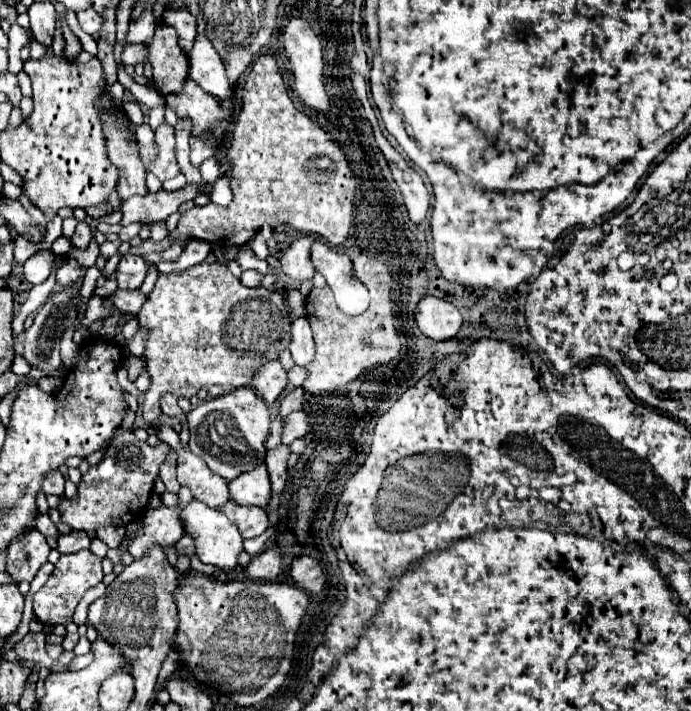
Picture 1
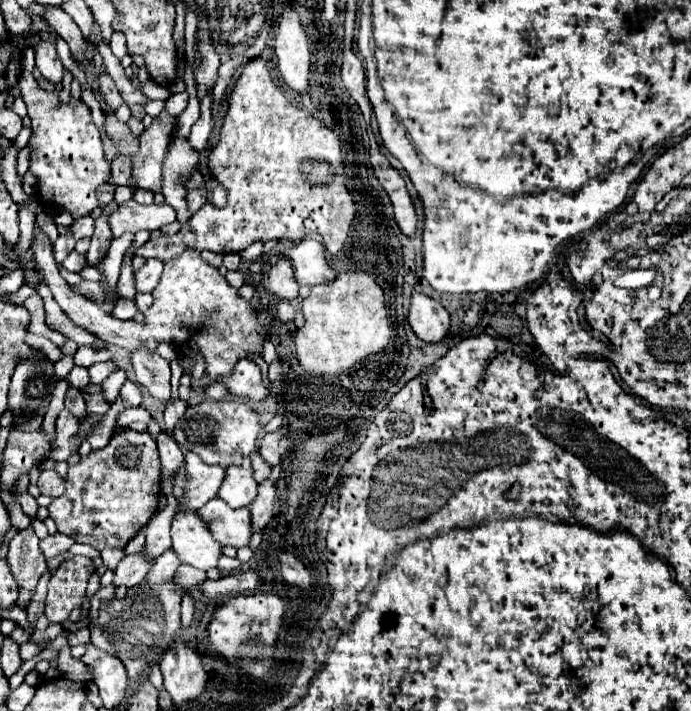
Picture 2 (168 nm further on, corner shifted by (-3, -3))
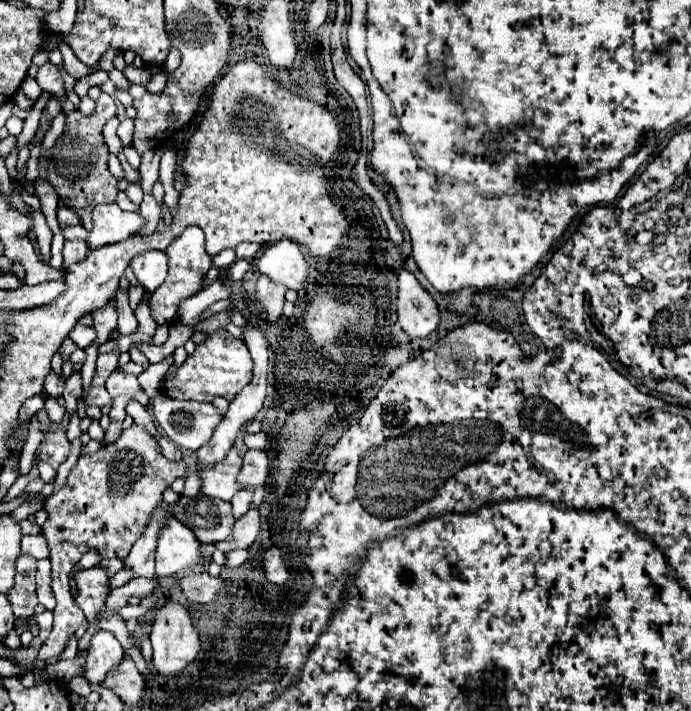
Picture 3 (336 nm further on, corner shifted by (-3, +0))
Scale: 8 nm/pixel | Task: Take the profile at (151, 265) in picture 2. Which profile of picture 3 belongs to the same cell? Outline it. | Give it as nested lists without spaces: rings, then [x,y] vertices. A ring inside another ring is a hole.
[[[149,250],[149,252],[133,258],[131,268],[133,268],[139,284],[147,292],[153,292],[163,284],[167,276],[168,258],[164,251]]]

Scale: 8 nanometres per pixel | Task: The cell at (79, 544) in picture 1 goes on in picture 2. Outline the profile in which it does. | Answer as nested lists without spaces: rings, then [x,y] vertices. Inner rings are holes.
[[[57,533],[57,535],[49,535],[47,539],[39,541],[39,549],[49,559],[49,557],[55,557],[55,555],[67,551],[73,543],[75,541],[71,541],[71,537],[63,537],[61,533]]]

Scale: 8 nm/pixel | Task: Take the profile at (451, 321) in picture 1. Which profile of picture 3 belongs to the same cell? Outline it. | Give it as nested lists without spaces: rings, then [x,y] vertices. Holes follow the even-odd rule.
[[[407,270],[399,272],[397,316],[401,328],[411,338],[427,338],[439,326],[437,302]]]

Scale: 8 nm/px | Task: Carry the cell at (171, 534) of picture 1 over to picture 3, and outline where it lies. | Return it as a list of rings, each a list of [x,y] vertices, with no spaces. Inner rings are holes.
[[[105,568],[81,570],[77,574],[77,604],[85,612],[85,618],[93,622],[97,614],[105,608],[107,596],[111,594],[111,576]]]

